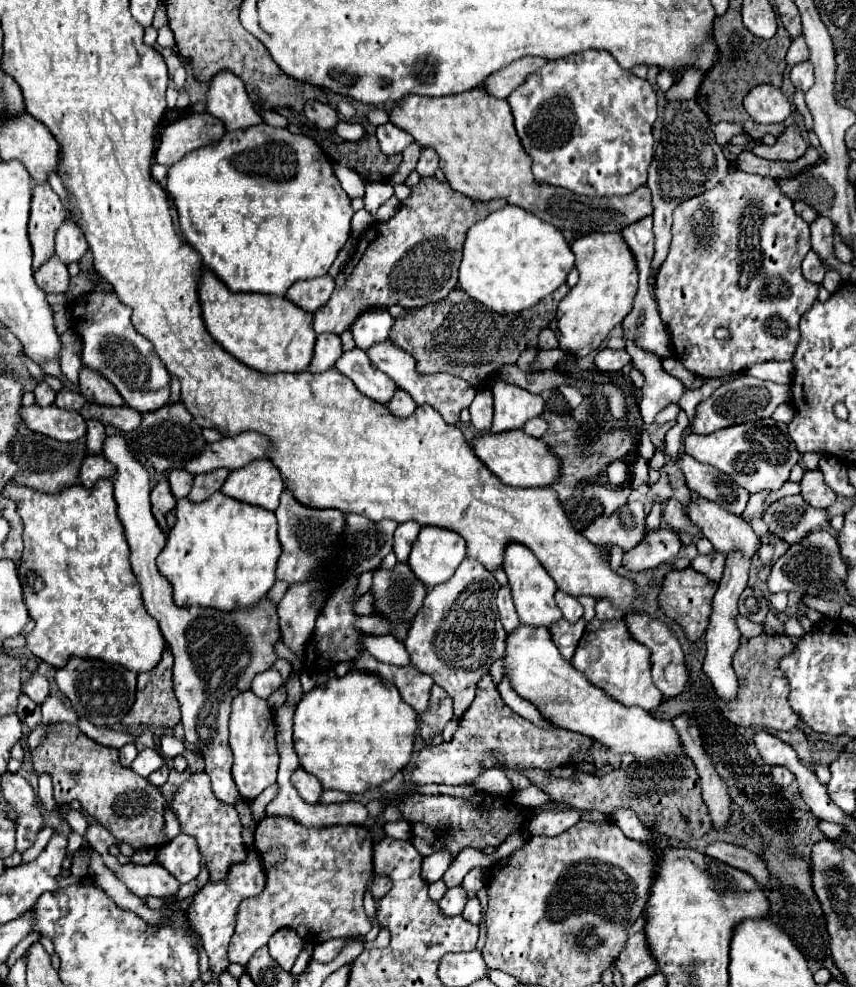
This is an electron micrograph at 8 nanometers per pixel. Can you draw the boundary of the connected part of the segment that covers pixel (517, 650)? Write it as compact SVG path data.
M519 623L513 633L507 633L503 671L513 691L533 703L541 717L553 721L561 729L569 729L599 741L613 753L631 753L637 763L647 763L653 759L661 761L665 757L677 757L685 751L671 721L655 719L651 713L639 707L627 707L607 695L603 689L599 691L599 687L589 683L583 673L579 673L567 659L561 657L547 627Z

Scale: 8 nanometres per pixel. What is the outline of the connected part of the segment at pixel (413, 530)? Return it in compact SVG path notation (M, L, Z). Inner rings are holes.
M415 521L401 523L401 525L395 529L395 545L393 545L393 551L395 551L395 555L397 555L397 561L407 561L407 559L409 559L411 545L413 545L413 541L417 539L419 529L421 529L421 525L415 523Z

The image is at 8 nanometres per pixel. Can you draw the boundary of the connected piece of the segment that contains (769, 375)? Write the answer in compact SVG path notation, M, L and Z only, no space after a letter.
M791 361L759 363L755 367L749 367L745 373L751 375L751 377L757 377L757 379L769 379L769 381L775 381L775 383L791 383L793 363Z

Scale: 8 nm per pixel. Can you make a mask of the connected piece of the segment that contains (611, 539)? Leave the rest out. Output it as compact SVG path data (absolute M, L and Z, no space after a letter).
M629 501L607 519L597 517L585 529L585 537L597 545L611 543L623 551L629 551L637 547L645 537L645 517L647 513L641 501Z

